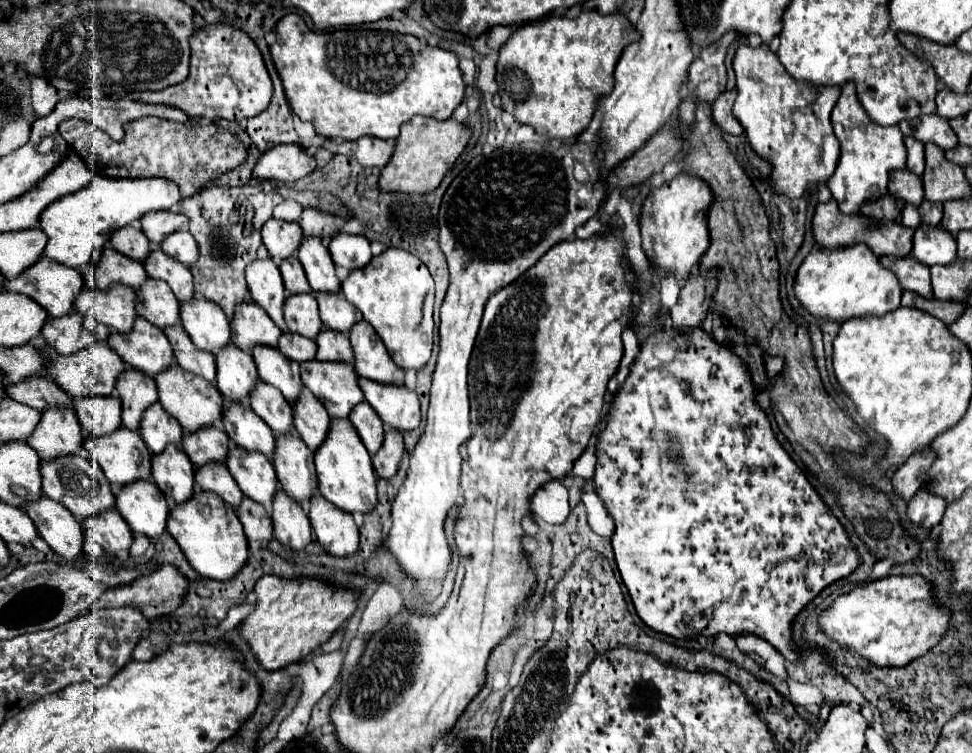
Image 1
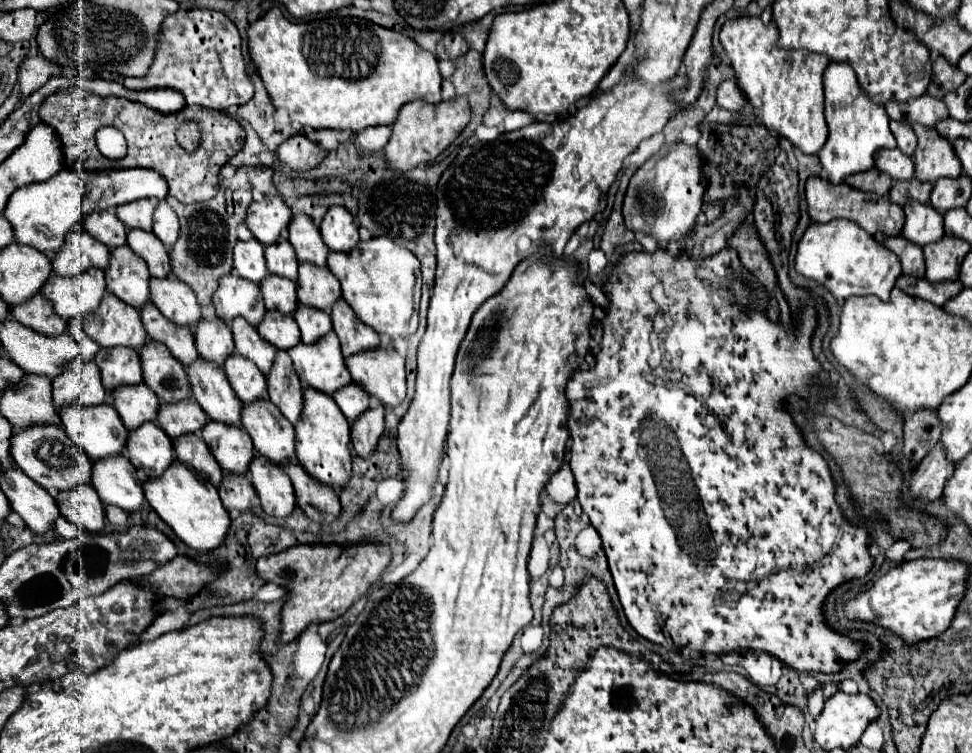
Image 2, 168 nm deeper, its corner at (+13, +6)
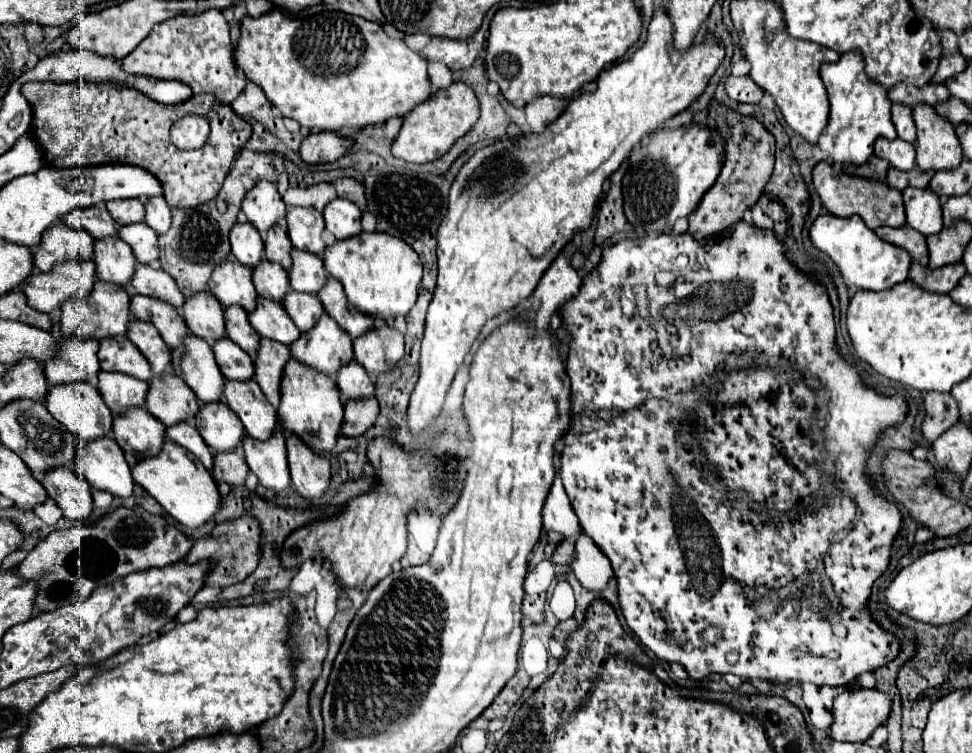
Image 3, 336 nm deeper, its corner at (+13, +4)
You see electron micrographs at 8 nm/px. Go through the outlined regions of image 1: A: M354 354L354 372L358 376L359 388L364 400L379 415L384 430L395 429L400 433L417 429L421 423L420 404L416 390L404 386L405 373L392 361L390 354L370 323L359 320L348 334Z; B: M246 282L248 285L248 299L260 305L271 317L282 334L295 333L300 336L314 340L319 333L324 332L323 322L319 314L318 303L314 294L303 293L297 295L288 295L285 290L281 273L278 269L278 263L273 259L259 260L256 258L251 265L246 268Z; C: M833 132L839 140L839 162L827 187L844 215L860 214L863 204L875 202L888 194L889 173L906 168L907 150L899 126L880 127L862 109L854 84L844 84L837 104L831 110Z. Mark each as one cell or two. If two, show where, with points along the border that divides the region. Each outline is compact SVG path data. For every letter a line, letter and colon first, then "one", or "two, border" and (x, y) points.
A: two, border (358, 377), (363, 376), (379, 383), (403, 386)
B: two, border (289, 295), (284, 301), (283, 316), (286, 326), (290, 331)
C: one

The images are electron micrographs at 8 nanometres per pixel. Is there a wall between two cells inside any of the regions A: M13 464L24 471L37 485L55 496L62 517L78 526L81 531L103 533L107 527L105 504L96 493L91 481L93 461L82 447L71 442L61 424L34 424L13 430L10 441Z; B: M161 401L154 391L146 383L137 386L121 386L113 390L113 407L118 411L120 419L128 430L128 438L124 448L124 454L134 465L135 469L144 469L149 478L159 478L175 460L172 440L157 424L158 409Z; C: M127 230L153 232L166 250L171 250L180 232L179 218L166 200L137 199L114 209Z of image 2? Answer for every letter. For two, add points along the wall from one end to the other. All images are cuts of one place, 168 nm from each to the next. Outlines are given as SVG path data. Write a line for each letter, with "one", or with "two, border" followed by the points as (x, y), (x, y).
A: two, border (89, 484), (81, 482), (71, 489), (61, 490), (56, 496)
B: two, border (156, 422), (145, 421), (139, 427), (129, 432)
C: two, border (157, 201), (152, 214), (152, 231)

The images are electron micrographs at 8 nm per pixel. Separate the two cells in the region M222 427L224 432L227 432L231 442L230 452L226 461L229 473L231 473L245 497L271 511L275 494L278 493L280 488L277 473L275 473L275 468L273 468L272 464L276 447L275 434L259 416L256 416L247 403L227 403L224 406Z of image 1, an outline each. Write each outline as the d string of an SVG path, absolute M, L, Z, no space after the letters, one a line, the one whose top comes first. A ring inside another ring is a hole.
M247 403L224 406L222 427L227 432L231 445L259 452L273 462L276 436Z
M231 445L226 466L245 497L272 510L275 494L280 488L272 461L259 452L249 452Z

